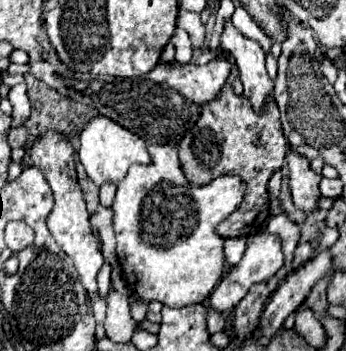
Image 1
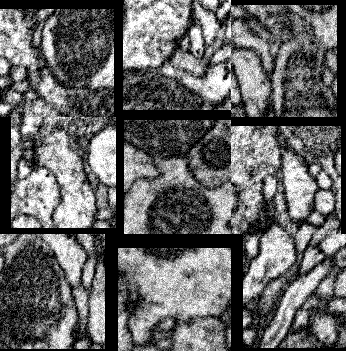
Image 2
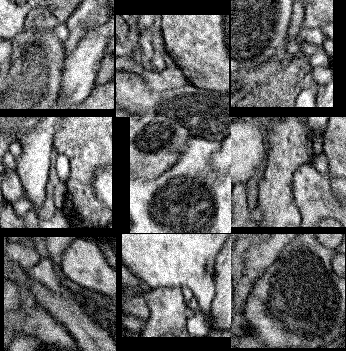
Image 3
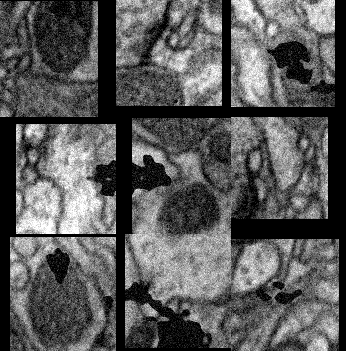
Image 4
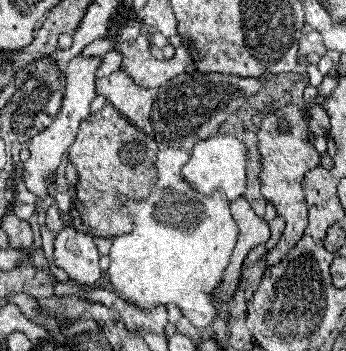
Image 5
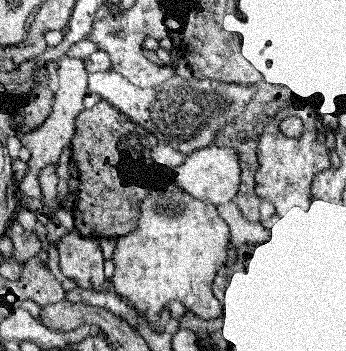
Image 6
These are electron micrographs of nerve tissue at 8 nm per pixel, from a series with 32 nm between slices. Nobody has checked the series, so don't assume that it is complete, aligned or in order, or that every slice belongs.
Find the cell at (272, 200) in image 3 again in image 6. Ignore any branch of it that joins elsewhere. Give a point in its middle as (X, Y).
(286, 167)

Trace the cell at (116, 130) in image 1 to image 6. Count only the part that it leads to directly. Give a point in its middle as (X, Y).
(209, 176)

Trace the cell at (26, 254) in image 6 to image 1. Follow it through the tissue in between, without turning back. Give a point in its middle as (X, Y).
(336, 217)

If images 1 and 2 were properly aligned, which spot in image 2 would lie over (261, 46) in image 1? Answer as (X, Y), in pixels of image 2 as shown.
(259, 50)

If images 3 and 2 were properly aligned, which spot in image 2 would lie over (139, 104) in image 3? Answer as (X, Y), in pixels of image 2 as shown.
(216, 96)

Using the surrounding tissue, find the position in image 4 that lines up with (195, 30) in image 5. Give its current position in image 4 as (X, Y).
(145, 22)

